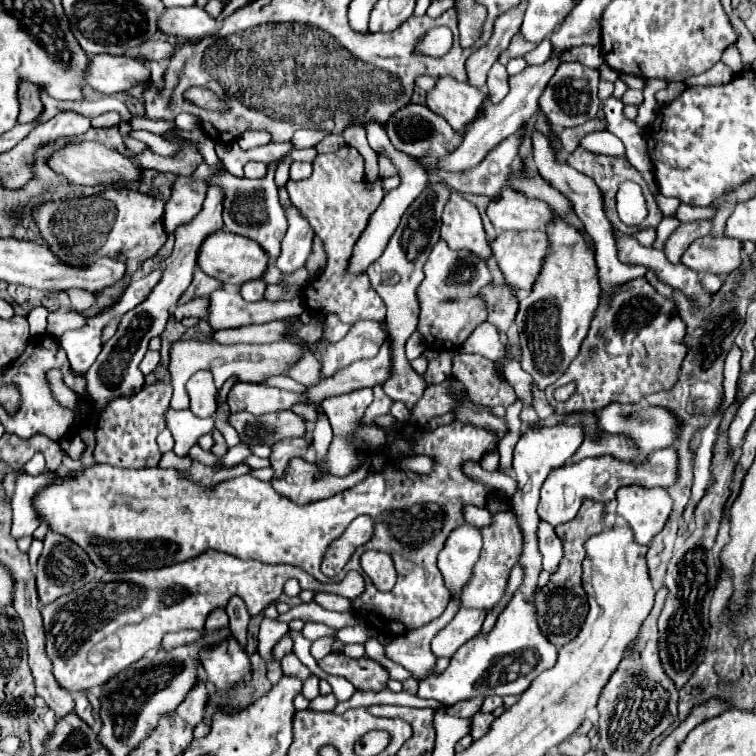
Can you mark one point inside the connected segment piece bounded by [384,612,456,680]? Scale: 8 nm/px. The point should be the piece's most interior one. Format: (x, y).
(412, 650)

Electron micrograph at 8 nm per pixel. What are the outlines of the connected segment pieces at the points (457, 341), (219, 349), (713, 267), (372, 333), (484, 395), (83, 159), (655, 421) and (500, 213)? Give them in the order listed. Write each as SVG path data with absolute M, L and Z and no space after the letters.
M438 240L424 264L424 274L424 282L418 286L418 332L430 350L458 350L474 328L488 320L488 310L484 298L480 296L484 286L496 282L488 262L480 260L480 256L468 256L468 252L454 252L444 240Z
M184 340L184 342L172 342L170 346L170 378L172 378L173 394L170 407L180 410L189 408L190 400L185 385L192 374L198 370L210 370L216 382L216 388L220 390L222 384L228 378L248 380L248 382L264 382L270 376L284 374L288 366L296 364L296 360L308 352L306 344L300 342L272 342L272 344L234 344L234 346L222 346L216 342L198 342L198 340Z
M714 236L694 240L682 254L684 266L688 266L698 274L700 272L728 274L740 266L740 260L742 260L740 240L714 238Z
M358 322L352 330L336 344L328 346L322 358L322 374L334 376L340 368L350 366L356 360L374 358L380 350L386 334L378 322Z
M457 351L452 376L464 384L468 396L482 406L510 406L516 400L514 388L496 372L494 362L480 354Z
M70 142L64 148L60 148L48 162L60 176L64 176L70 184L76 186L100 186L108 182L118 182L118 180L142 180L142 170L140 166L130 160L128 156L114 152L98 142Z
M644 402L640 404L610 404L596 412L600 418L600 428L610 434L626 434L642 452L654 452L660 448L666 448L676 442L678 436L678 420L660 406L648 406Z
M504 188L502 196L488 206L490 222L496 230L546 230L546 226L556 218L554 210L534 198L526 198L520 192Z

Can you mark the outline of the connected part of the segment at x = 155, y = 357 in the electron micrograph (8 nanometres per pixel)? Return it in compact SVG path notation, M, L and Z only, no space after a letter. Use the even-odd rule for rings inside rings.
M148 350L148 352L146 352L146 356L144 356L144 360L140 362L140 370L142 370L144 374L150 374L150 372L158 366L158 362L160 362L160 354L158 354L158 352Z

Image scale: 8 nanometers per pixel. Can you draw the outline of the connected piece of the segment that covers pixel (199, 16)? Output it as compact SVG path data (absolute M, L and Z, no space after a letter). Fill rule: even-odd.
M166 8L160 16L160 32L168 36L182 36L188 40L216 34L220 24L204 8Z

